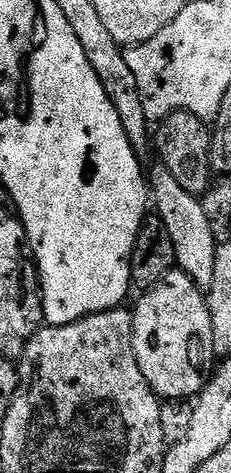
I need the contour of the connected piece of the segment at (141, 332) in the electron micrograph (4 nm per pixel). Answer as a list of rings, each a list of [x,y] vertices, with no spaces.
[[[173,270],[162,278],[153,288],[147,289],[144,296],[137,302],[132,313],[132,345],[134,354],[138,358],[138,366],[146,378],[146,382],[153,388],[161,401],[182,398],[190,400],[200,395],[206,383],[206,375],[200,369],[200,351],[207,344],[213,343],[212,312],[208,309],[205,293],[189,276],[179,270]]]

